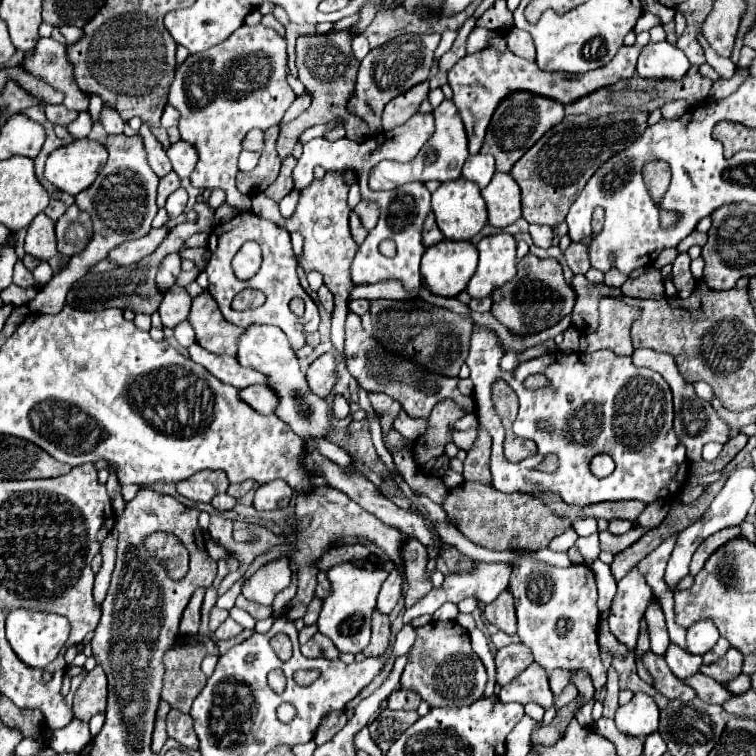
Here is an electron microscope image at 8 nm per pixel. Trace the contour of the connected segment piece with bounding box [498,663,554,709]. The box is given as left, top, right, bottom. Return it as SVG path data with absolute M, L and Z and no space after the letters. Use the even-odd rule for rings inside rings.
M530 665L522 675L518 675L518 679L514 679L514 683L506 685L500 689L498 693L502 703L538 703L544 709L550 709L554 703L554 695L548 687L548 677L542 671L542 667L538 665Z

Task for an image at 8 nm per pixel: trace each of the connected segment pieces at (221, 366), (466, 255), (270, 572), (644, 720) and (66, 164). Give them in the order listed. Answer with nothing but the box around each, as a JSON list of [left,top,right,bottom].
[[188,343,266,389],[422,241,478,297],[242,559,290,605],[614,693,658,739],[44,139,108,195]]

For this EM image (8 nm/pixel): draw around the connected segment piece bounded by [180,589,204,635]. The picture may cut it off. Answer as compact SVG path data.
M204 589L194 591L184 615L182 615L182 623L180 623L180 631L188 633L188 635L196 635L198 627L200 627L200 605L204 599Z

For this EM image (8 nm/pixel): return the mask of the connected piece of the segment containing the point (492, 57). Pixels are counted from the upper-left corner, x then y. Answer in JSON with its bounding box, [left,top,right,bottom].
[448,45,640,153]

